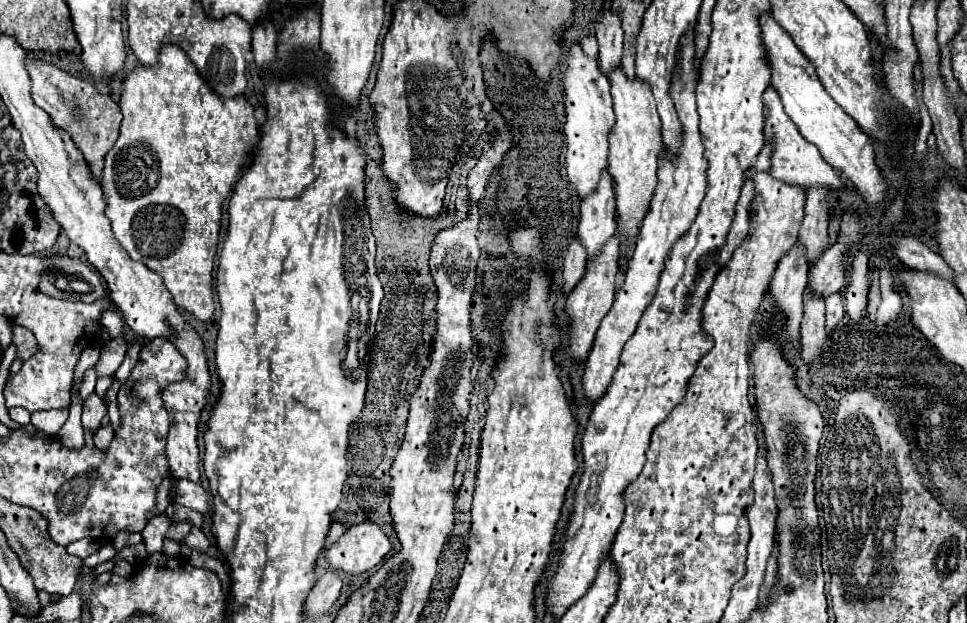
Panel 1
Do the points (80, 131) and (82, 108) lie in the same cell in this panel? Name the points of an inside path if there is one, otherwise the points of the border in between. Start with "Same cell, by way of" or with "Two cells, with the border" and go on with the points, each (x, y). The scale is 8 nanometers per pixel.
Same cell, by way of (84, 121)

